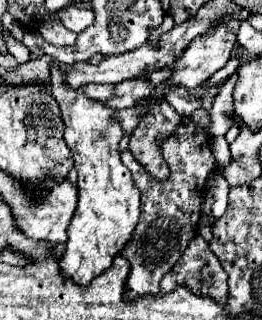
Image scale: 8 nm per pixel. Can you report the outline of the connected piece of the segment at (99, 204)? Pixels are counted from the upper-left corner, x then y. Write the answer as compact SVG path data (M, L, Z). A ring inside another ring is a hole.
M57 68L51 70L51 94L61 108L65 124L63 140L71 148L75 160L73 166L79 174L79 204L69 222L69 240L59 268L67 280L79 286L87 286L95 276L99 276L107 270L107 266L113 264L115 256L119 256L131 240L131 234L139 220L139 190L131 180L131 172L119 158L117 146L123 138L123 132L119 122L111 120L111 114L115 110L79 94L77 90L67 88L65 72Z

